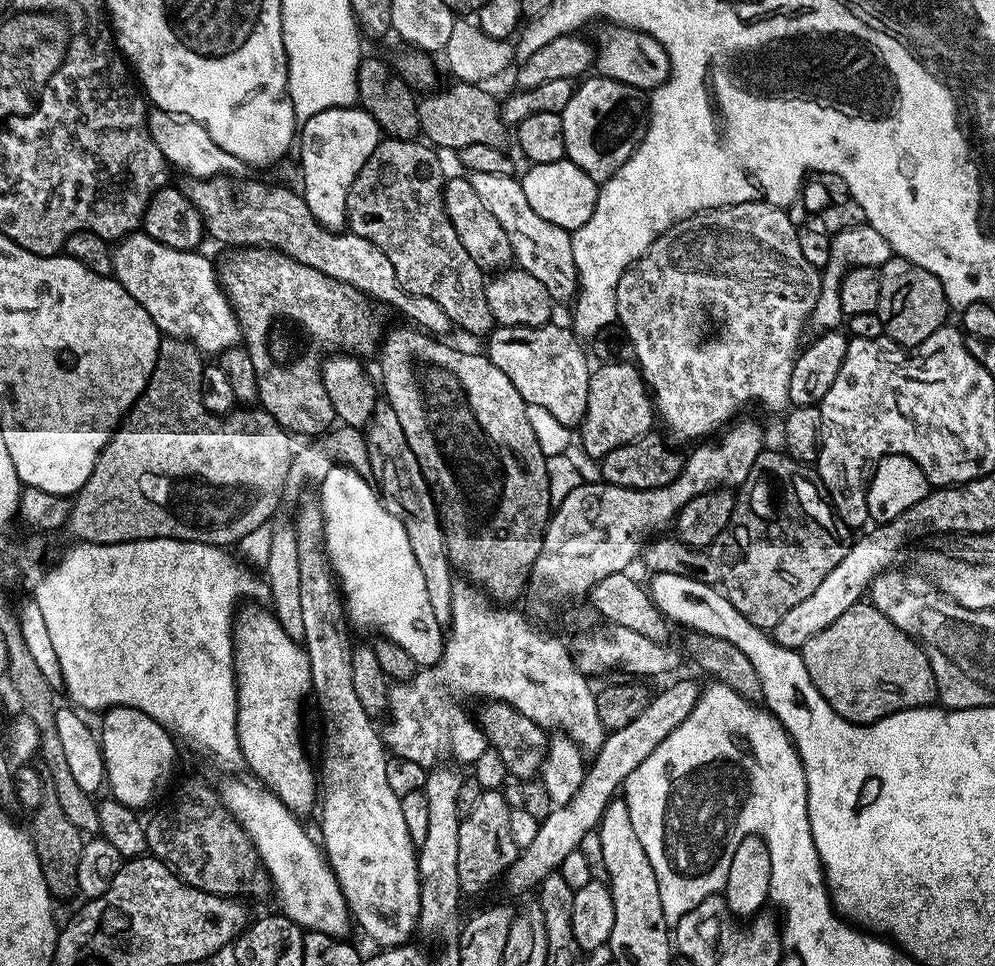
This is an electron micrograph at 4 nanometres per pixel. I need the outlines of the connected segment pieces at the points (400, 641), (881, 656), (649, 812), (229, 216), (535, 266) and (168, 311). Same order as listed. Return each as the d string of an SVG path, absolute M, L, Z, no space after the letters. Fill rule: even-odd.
M347 468L323 481L321 510L324 515L328 560L342 593L347 619L351 623L353 620L360 628L377 628L383 639L393 640L395 644L402 646L402 650L406 650L417 665L427 666L440 659L446 636L430 608L426 581L410 548L406 528L390 511L383 508L377 489L370 485L372 484L367 479Z
M871 602L856 603L830 626L814 634L804 644L802 655L806 662L806 670L810 674L810 682L814 682L816 688L824 688L828 696L832 696L832 692L840 692L840 676L844 676L844 680L852 676L852 660L868 660L868 668L872 668L872 672L876 672L876 676L880 676L880 680L884 680L888 688L892 688L892 684L912 684L913 708L931 705L937 699L934 674L930 670L930 662L926 658L924 649L907 632L894 626L892 621L883 612L879 612Z
M712 682L709 685L708 689L705 687L701 691L700 699L689 717L676 729L671 730L658 746L654 747L654 752L629 774L628 779L622 785L622 799L628 803L630 822L634 822L634 834L638 834L638 842L642 842L642 850L646 850L646 858L650 858L650 866L654 866L654 874L658 878L658 894L662 898L662 910L669 922L681 920L690 910L694 910L694 906L723 893L724 883L730 874L730 862L734 858L734 850L738 850L738 846L742 846L745 838L753 834L763 835L774 870L796 868L796 872L800 876L808 875L820 878L824 875L824 867L820 861L818 850L814 846L814 838L810 830L808 783L803 769L801 769L802 765L798 759L796 745L793 744L791 736L780 725L780 719L759 703L742 698L742 694L730 690L730 686L725 684Z
M212 176L208 180L188 178L183 181L182 191L190 202L194 202L198 214L202 214L204 230L209 237L213 236L220 244L233 244L230 246L236 250L272 248L284 252L298 263L334 278L339 284L354 286L371 301L378 300L397 308L408 319L405 321L437 338L447 337L447 332L453 331L454 325L446 310L422 294L410 294L410 290L398 282L398 274L394 274L390 258L386 258L386 254L382 254L374 242L350 230L333 230L322 226L318 218L310 214L299 191L291 192L288 188L248 179Z
M473 172L470 179L478 198L482 198L482 202L486 202L490 209L490 214L494 214L498 222L502 222L502 230L506 230L506 238L510 238L515 263L538 278L546 286L553 301L571 301L578 291L572 232L567 228L554 226L554 222L546 222L546 218L538 218L530 202L526 202L526 194L522 194L522 186L515 175Z
M137 230L115 245L112 253L112 276L126 289L130 298L134 298L134 302L144 307L156 329L165 337L187 340L204 354L219 354L225 348L234 348L241 343L240 324L228 300L228 293L220 284L217 265L212 265L202 253L200 250L183 252L170 246L162 246L162 242L154 242L154 238Z

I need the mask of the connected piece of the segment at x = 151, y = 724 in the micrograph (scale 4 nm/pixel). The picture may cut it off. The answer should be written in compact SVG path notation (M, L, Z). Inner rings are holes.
M113 705L103 717L98 739L111 797L132 809L143 810L171 789L176 768L175 739L156 719L134 707Z

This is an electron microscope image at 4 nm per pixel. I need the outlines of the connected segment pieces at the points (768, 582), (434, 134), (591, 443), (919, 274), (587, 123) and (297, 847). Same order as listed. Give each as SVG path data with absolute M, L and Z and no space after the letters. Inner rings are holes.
M783 451L761 452L735 497L735 508L728 525L721 530L714 543L719 583L728 601L734 610L738 610L738 614L765 630L772 630L788 610L808 598L842 561L846 549L836 537L838 521L831 503L826 499L821 485L804 472L807 472L805 465L791 460Z
M452 82L449 88L444 88L433 91L433 96L428 96L419 101L420 105L420 131L426 137L429 145L440 148L453 148L459 150L466 146L472 146L475 143L492 146L503 149L506 142L510 140L509 125L504 123L501 105L498 100L495 100L490 93L487 92L487 87L479 84L467 84L461 82Z
M601 363L600 369L588 377L588 401L584 419L578 425L580 440L588 456L602 458L623 444L632 444L641 436L649 435L652 428L652 400L649 385L635 363Z
M893 255L891 260L880 265L880 321L884 327L884 335L896 344L903 344L906 348L912 348L915 344L926 342L930 334L934 334L939 328L945 327L944 320L950 313L950 305L946 294L942 290L942 282L930 274L930 270L922 270L909 260Z
M599 74L581 79L572 89L570 102L566 102L559 114L562 135L566 137L565 157L598 182L610 179L632 157L648 132L645 93Z
M224 780L218 784L218 791L221 802L252 839L252 844L272 880L275 895L278 894L281 911L305 931L345 937L348 924L350 926L352 922L351 913L321 847L307 836L306 827L299 824L301 821L282 803L276 793L256 784L251 784L248 780Z

